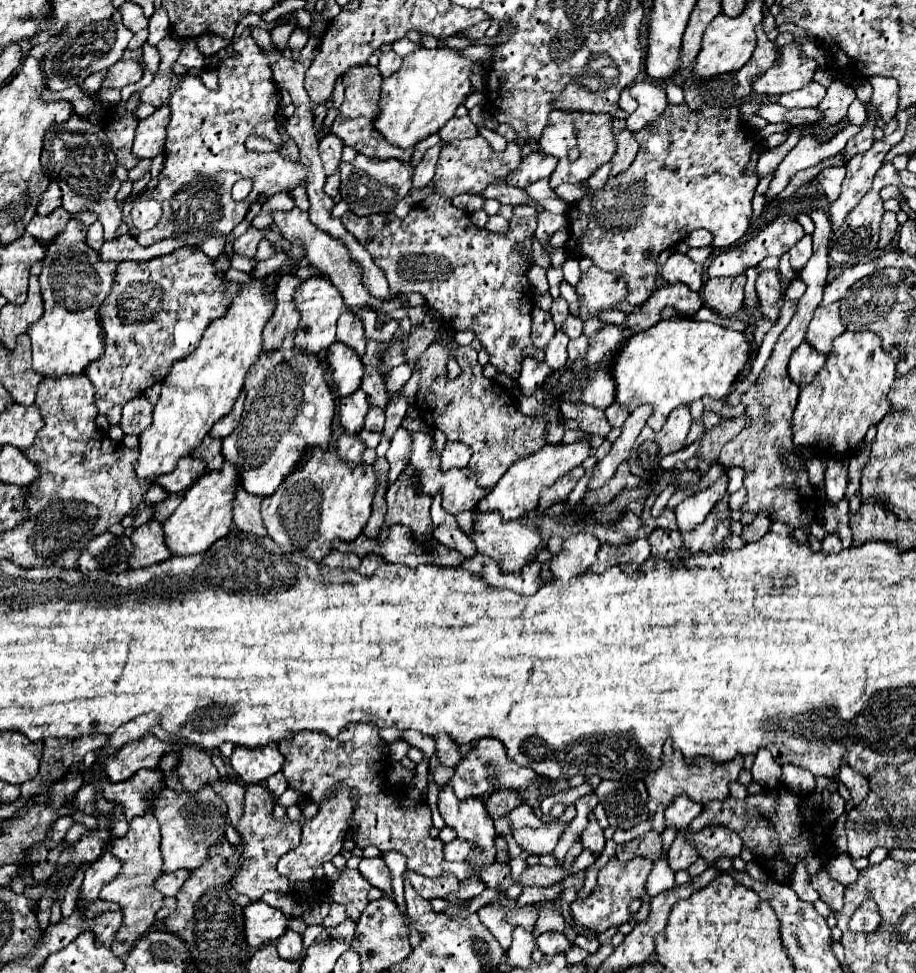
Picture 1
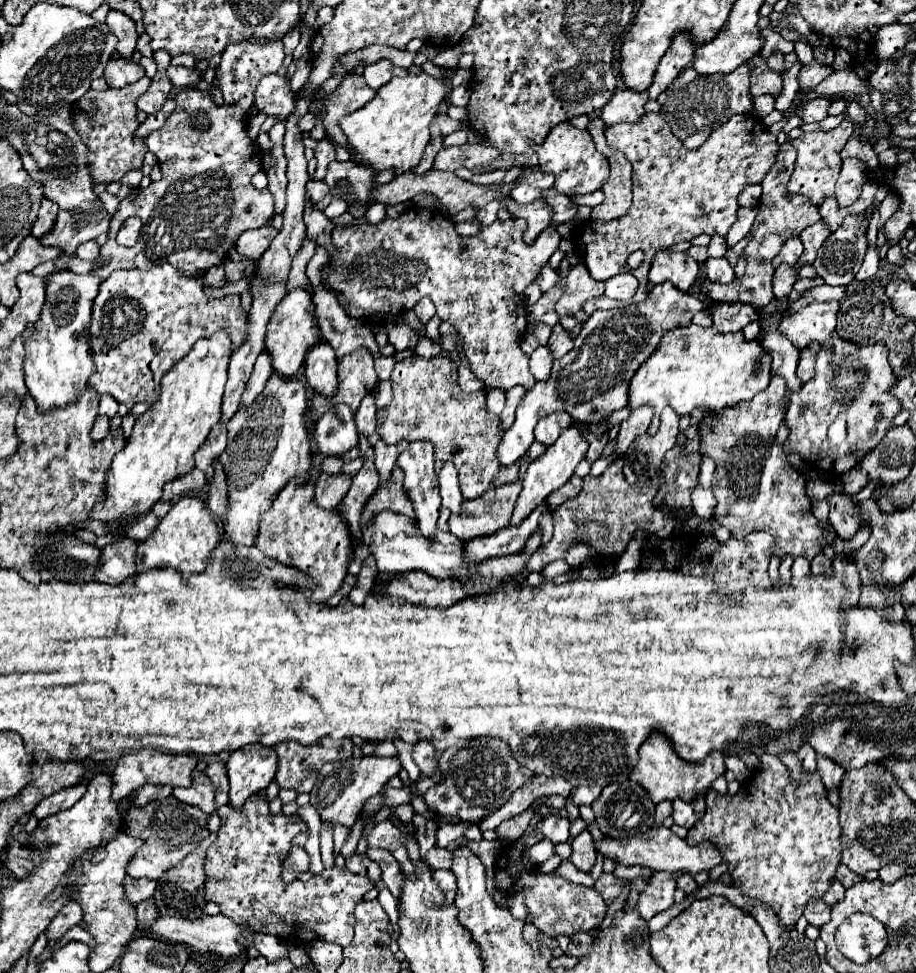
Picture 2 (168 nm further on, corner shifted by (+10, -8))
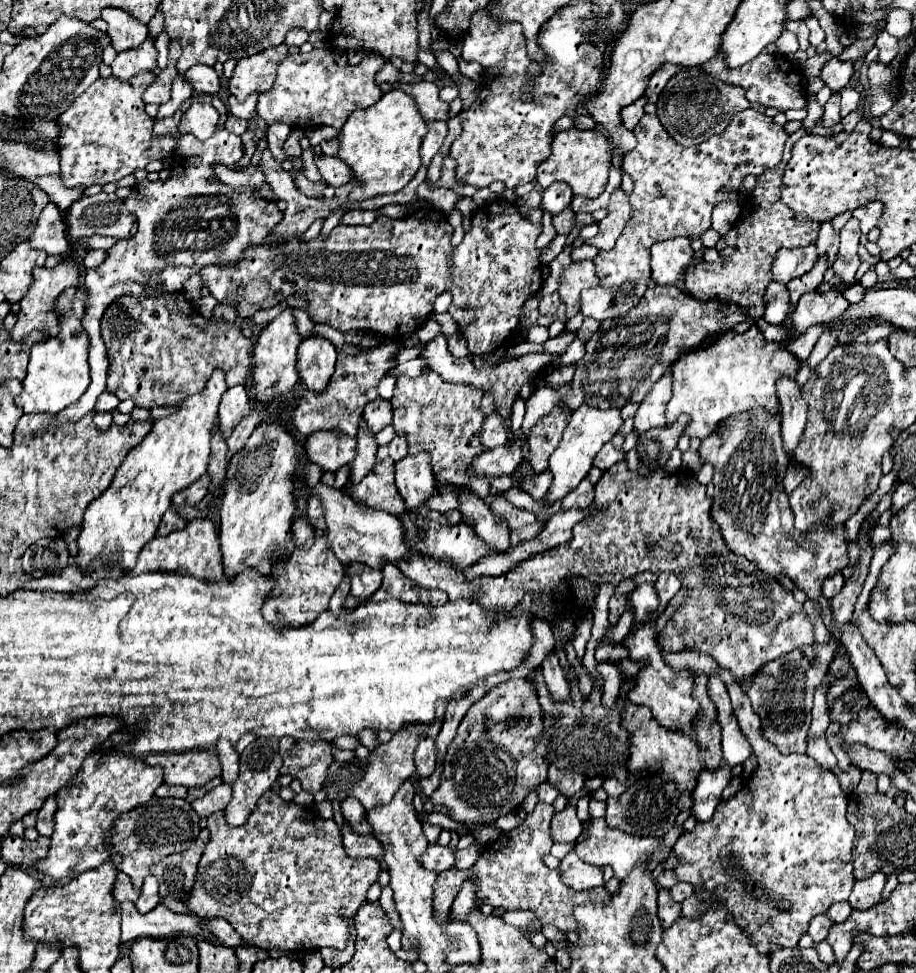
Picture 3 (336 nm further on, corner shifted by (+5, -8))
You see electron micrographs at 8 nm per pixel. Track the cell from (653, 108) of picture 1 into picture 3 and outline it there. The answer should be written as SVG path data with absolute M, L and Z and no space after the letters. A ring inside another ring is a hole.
M643 95L643 97L639 97L635 103L627 105L627 107L621 111L623 125L625 125L627 129L633 129L633 127L639 123L639 119L643 117L643 107L645 107L645 103L647 103L647 97Z

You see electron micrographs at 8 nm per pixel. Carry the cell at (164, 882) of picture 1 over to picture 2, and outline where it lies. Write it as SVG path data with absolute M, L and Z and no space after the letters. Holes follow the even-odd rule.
M126 877L124 879L124 887L126 887L126 899L134 905L150 899L154 895L154 889L156 889L156 881L150 881L150 879L132 879L132 877Z

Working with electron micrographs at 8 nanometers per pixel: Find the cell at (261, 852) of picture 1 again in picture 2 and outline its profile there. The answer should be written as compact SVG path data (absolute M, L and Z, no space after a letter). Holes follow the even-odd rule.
M262 795L248 797L242 809L222 805L216 813L222 819L222 827L206 851L206 901L218 903L222 913L238 919L238 923L250 923L252 931L278 935L290 945L324 939L346 947L352 941L354 907L374 887L370 879L332 867L314 875L308 883L294 881L284 885L280 865L296 835L296 825L304 825L300 815L272 815Z

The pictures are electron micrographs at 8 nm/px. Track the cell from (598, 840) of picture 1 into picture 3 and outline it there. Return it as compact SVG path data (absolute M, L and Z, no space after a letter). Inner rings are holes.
M575 849L559 863L559 875L561 875L561 881L575 891L585 891L585 889L605 885L601 867L591 867L587 863L583 863L575 855Z

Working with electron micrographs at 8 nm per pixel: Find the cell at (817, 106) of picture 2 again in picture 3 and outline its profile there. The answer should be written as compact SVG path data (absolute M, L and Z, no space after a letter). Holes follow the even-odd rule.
M833 93L829 97L829 101L825 103L825 115L823 115L823 127L833 127L841 121L841 115L839 115L839 93Z

